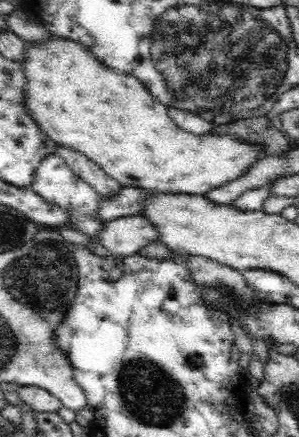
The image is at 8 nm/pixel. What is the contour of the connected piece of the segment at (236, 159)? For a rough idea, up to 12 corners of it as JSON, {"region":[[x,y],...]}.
{"region":[[27,45],[27,110],[121,187],[207,195],[268,157],[193,134],[88,49]]}

